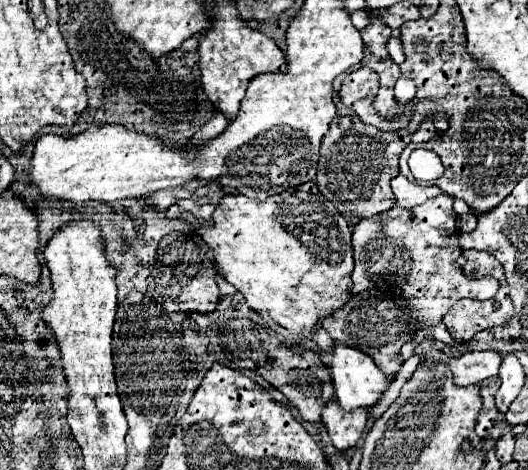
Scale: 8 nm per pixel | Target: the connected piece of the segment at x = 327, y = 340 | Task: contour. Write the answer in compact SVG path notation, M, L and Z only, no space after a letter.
M316 328L314 330L314 336L312 336L312 340L326 352L326 350L330 350L334 344L338 344L336 340L332 340L332 336L326 332L326 330L320 330L320 328Z

